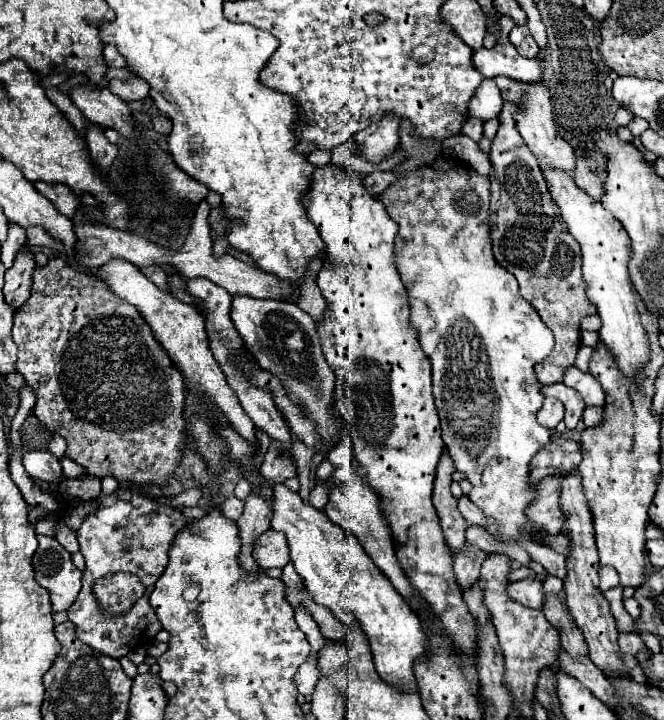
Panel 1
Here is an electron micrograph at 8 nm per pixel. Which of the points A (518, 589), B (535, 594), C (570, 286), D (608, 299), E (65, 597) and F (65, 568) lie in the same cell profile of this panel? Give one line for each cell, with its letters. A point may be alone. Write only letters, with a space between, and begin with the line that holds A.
A B
C
D
E F

